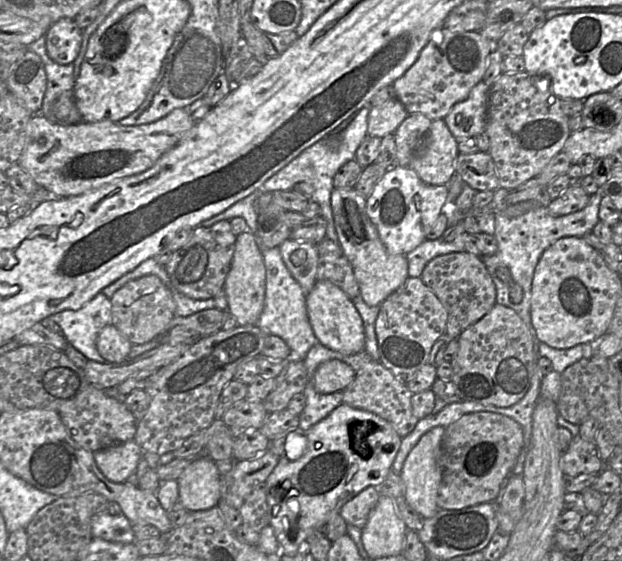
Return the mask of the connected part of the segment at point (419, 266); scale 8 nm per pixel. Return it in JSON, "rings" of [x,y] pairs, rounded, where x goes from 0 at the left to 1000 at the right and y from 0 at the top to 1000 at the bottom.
{"rings":[[[746,417],[735,421],[728,431],[715,431],[711,424],[683,428],[662,449],[653,455],[656,465],[656,492],[677,496],[685,472],[701,458],[727,451],[746,449]]]}

